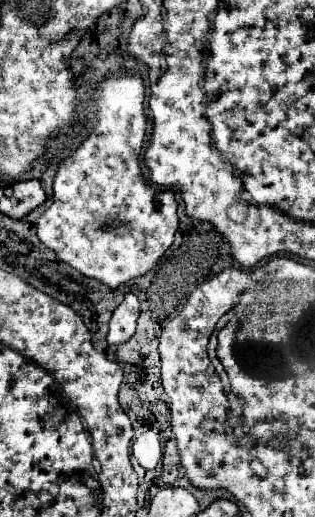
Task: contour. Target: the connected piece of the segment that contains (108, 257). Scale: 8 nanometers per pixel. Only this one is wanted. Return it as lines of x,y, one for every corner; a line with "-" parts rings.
108,74
96,86
96,126
90,136
60,162
54,178
54,202
38,218
38,238
44,246
56,252
56,256
82,272
88,278
96,278
108,288
144,276
150,272
162,254
172,246
178,230
178,202
172,190
156,190
150,186
140,170
140,152
144,146
146,114
144,114
144,84
138,74

